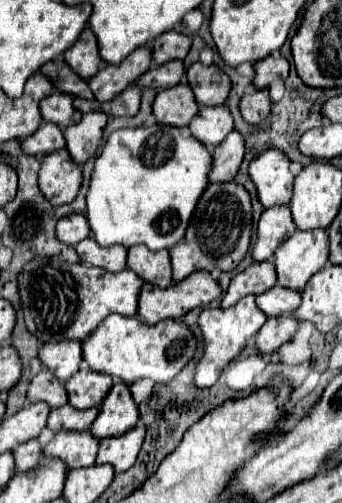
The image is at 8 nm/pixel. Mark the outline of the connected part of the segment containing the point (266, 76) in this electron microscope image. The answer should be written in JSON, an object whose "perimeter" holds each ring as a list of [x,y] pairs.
{"perimeter":[[[280,55],[266,57],[266,59],[258,61],[258,63],[254,63],[254,71],[256,71],[254,87],[256,89],[266,89],[272,79],[276,79],[276,77],[286,79],[288,77],[288,69],[290,69],[288,61],[284,57],[280,57]]]}

